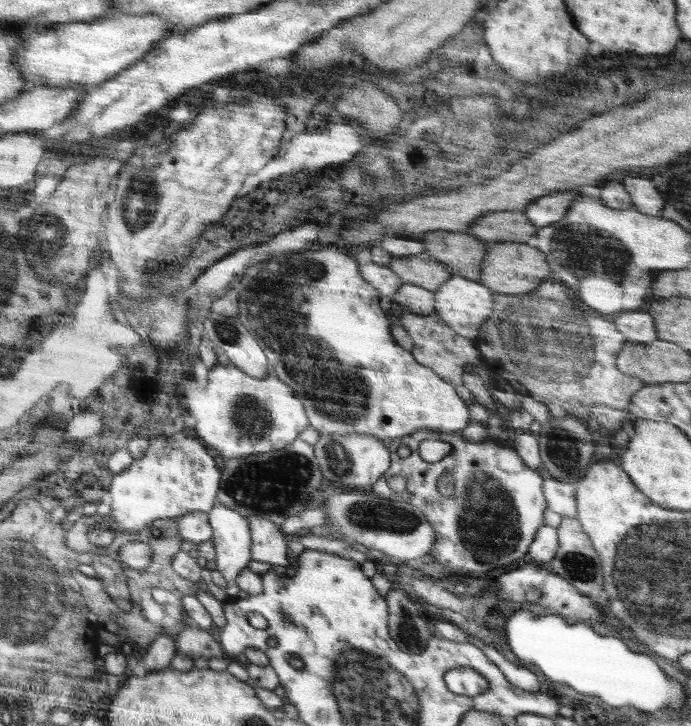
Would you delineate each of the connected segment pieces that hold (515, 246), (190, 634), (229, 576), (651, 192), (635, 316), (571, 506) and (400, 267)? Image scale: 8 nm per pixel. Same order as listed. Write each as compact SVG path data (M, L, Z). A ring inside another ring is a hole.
M504 242L491 244L488 248L482 258L479 283L494 292L519 296L522 292L533 292L542 280L553 275L542 251L526 243Z
M194 624L183 626L175 640L176 650L195 661L197 658L222 658L227 656L221 644L206 629Z
M220 503L214 504L207 515L212 527L211 540L216 551L216 566L220 575L224 576L227 582L226 592L229 598L235 599L238 592L240 592L240 588L236 585L236 578L248 567L252 560L250 556L250 546L252 544L250 524L247 517Z
M626 176L621 183L632 199L633 208L648 216L660 217L664 199L650 179Z
M626 311L612 317L616 328L635 343L648 343L656 340L656 325L647 311Z
M554 478L544 480L542 491L546 497L546 506L562 517L576 516L575 483L560 482Z
M428 253L407 257L394 257L387 267L402 278L406 284L415 284L426 290L435 291L453 274L446 264Z

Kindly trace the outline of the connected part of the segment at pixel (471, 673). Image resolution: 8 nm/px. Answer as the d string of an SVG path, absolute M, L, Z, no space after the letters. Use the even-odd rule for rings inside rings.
M452 667L444 674L448 690L462 696L478 696L490 687L488 679L474 668Z

